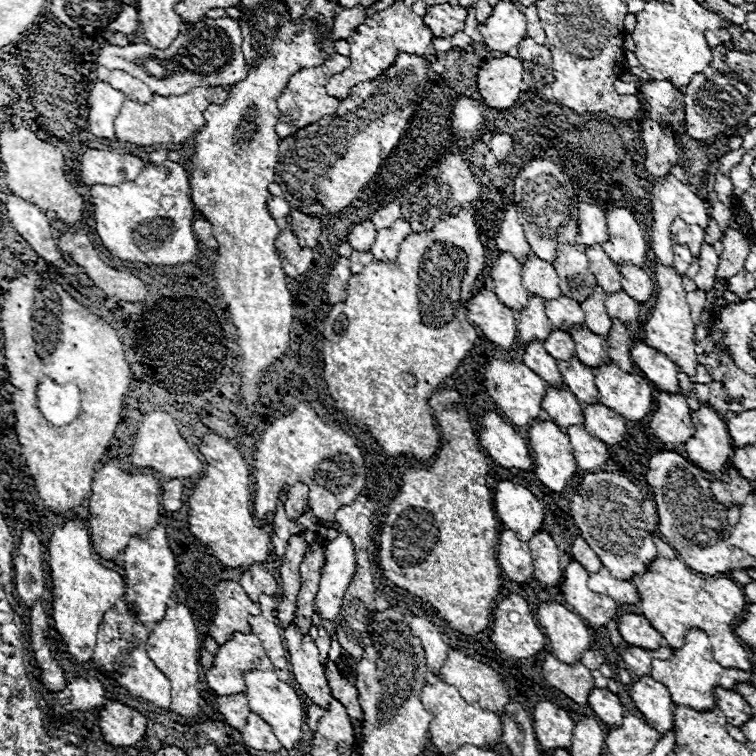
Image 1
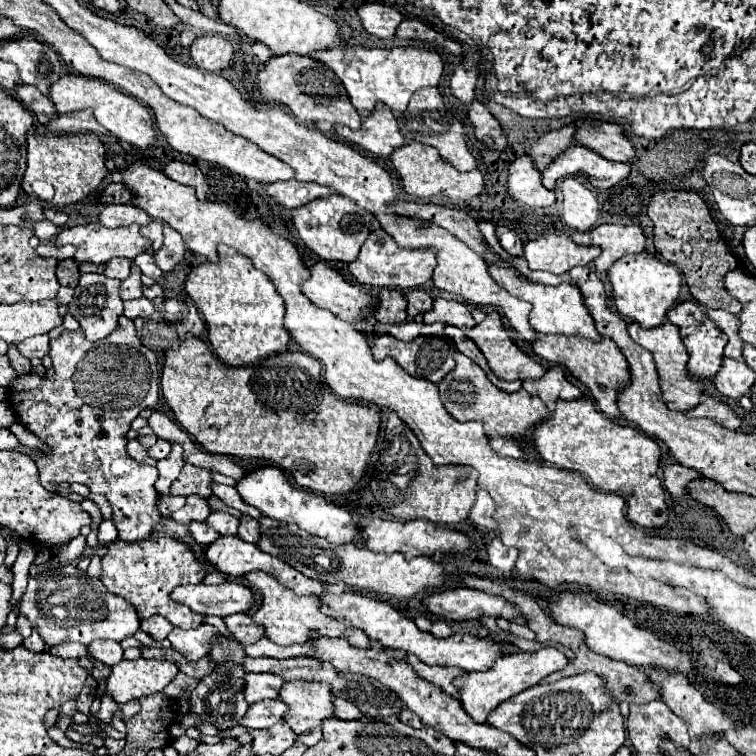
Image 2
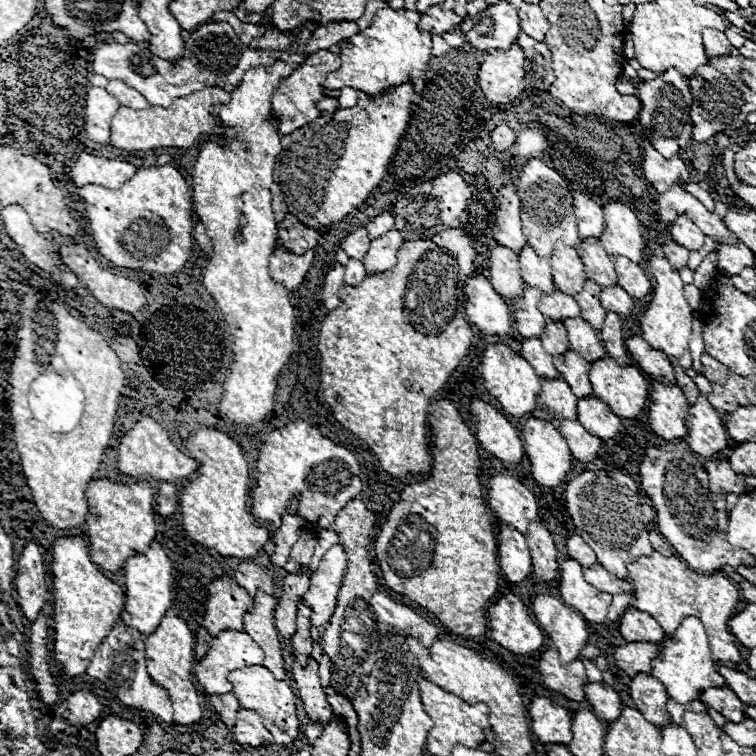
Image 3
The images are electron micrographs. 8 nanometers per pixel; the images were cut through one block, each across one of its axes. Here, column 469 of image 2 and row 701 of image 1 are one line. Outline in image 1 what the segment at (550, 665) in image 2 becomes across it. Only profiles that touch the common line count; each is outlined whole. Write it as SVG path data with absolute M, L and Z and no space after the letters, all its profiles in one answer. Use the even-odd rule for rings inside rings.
M692 628L686 634L686 644L682 648L676 648L672 658L668 660L652 660L652 672L650 676L664 684L670 690L672 702L678 706L690 706L694 710L710 710L716 706L712 698L712 690L722 686L722 688L734 688L738 682L748 682L748 672L738 670L738 668L722 668L714 658L712 658L712 646L706 636L706 632Z

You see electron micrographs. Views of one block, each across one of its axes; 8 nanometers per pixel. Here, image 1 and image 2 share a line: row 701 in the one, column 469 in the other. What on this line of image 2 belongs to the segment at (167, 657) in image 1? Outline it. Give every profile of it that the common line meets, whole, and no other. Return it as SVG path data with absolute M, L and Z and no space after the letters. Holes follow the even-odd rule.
M420 142L404 144L404 146L396 148L390 158L392 158L394 168L402 176L404 190L412 196L428 198L434 194L444 194L454 200L470 200L484 190L484 174L480 170L472 170L472 172L462 174L462 172L454 170L452 166L448 166L448 162L444 162L444 158L440 158L438 150L432 146L426 146Z

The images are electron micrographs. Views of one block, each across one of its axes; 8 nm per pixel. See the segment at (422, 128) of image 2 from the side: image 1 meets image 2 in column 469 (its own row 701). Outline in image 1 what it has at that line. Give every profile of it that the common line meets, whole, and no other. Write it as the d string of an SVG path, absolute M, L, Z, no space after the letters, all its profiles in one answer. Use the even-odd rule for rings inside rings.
M118 606L110 612L106 612L104 622L98 630L98 642L94 650L94 664L104 668L104 672L118 674L118 688L126 690L130 696L138 696L142 700L152 702L156 708L170 710L170 682L162 672L156 670L154 662L146 654L146 638L148 628L144 624L134 622L132 612L126 610L126 606Z

